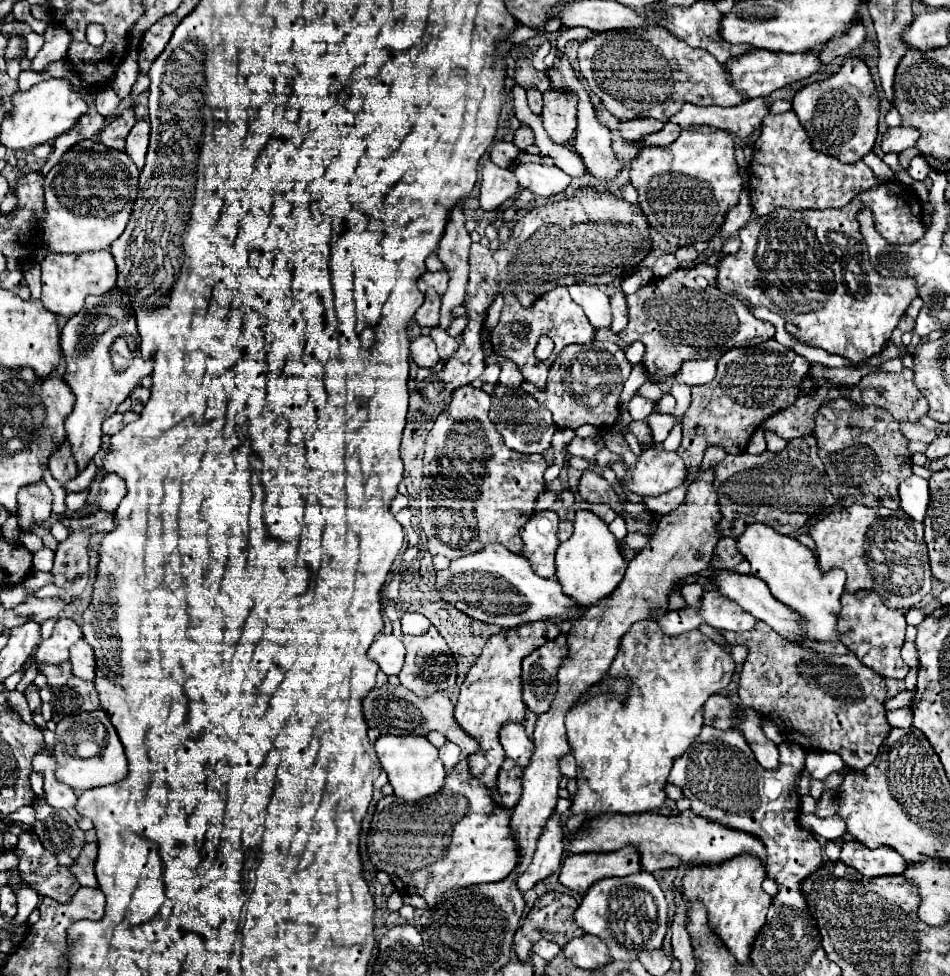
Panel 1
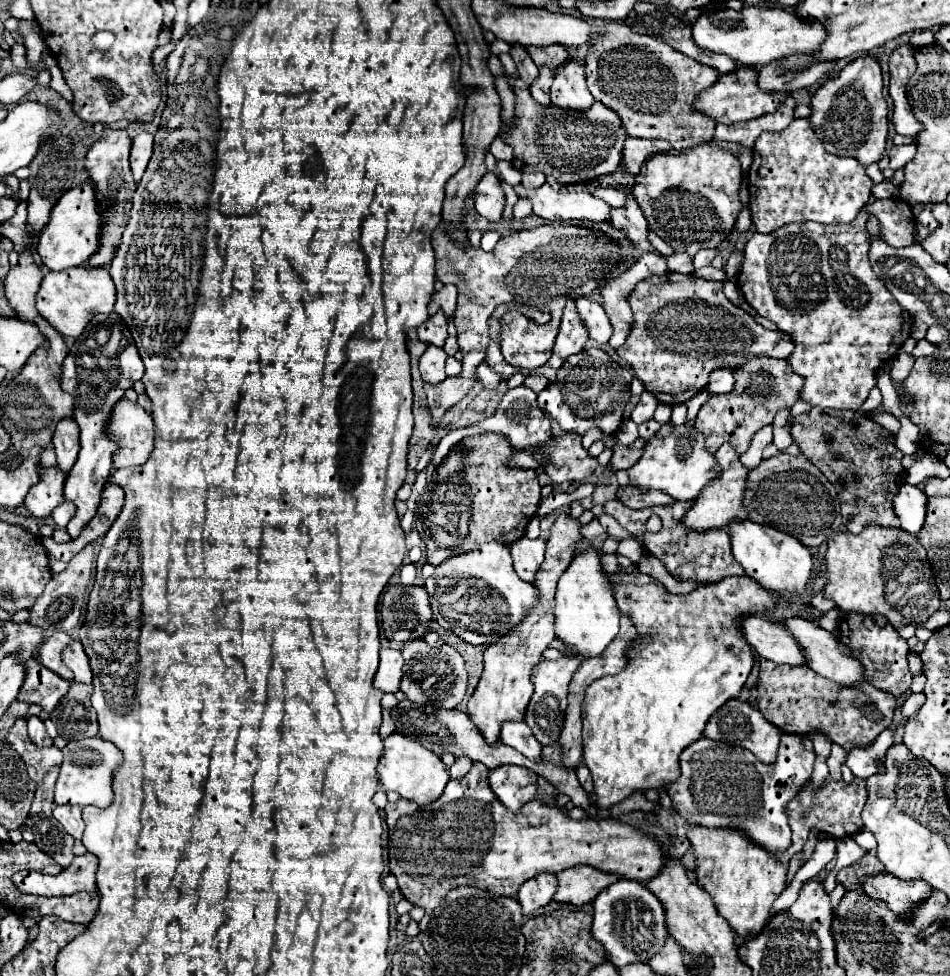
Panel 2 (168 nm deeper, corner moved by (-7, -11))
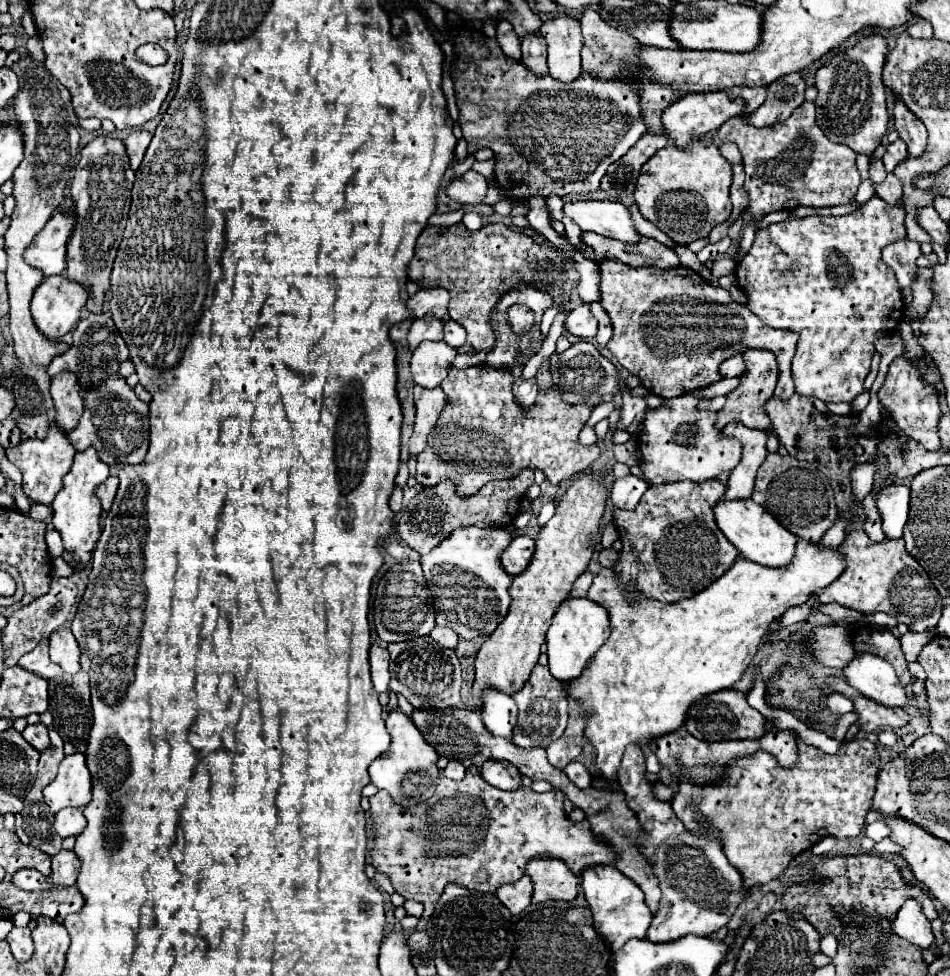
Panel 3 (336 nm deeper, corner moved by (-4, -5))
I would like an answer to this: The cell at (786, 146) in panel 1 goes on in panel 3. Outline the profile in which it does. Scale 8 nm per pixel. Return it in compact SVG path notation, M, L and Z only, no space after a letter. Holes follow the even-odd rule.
M806 101L800 107L794 109L794 113L776 125L770 127L752 127L746 119L740 117L732 117L728 119L720 129L718 129L718 137L722 143L734 143L740 153L742 153L742 165L744 165L744 173L746 173L746 191L750 197L750 207L748 213L754 221L760 221L764 215L772 213L772 211L780 211L782 205L788 199L796 199L806 207L832 207L832 205L846 205L854 199L856 189L860 185L860 173L856 169L856 153L844 145L832 143L826 135L822 135L820 127L816 125L816 113L814 113L814 103Z

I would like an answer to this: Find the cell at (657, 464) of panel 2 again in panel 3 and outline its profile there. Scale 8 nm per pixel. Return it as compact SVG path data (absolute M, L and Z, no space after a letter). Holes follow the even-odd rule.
M680 395L664 401L656 411L648 411L646 427L640 431L638 443L642 453L642 471L652 483L678 483L678 481L708 481L718 475L730 473L742 453L738 439L726 437L716 429L716 411L698 409L702 399L694 395Z

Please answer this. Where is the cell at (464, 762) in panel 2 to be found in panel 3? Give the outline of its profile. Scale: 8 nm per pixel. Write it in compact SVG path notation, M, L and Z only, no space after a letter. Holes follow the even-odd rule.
M450 761L450 763L448 763L448 767L444 769L444 775L446 775L448 779L460 781L460 779L464 779L464 775L466 775L466 769L464 769L464 765L462 765L462 763Z

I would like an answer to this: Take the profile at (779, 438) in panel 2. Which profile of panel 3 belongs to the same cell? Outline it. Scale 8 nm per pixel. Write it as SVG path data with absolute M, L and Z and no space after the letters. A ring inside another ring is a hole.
M602 259L600 263L600 303L604 311L610 315L614 335L608 341L610 353L618 359L618 363L628 369L632 375L638 375L642 385L662 397L672 399L676 395L684 395L696 389L704 389L716 381L720 381L718 365L736 353L744 353L746 349L768 349L778 359L778 383L774 395L780 399L788 399L792 395L792 375L790 363L798 345L798 335L794 331L772 329L762 323L746 305L736 303L730 293L722 287L712 287L704 281L696 271L688 267L676 269L658 269L658 267L626 267L616 259Z

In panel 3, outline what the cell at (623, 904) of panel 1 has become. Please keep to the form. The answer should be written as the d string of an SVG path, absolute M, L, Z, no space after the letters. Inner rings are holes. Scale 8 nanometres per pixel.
M612 865L602 867L586 867L580 875L582 889L588 901L588 907L594 915L594 927L596 931L610 943L612 951L618 951L628 939L644 939L646 929L652 919L652 911L644 903L644 893L640 887L636 887L626 875L616 871Z

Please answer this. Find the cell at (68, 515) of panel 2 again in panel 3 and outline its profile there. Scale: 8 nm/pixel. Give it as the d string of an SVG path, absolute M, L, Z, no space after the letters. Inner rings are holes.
M32 503L28 515L30 515L32 519L36 519L36 521L46 521L46 519L50 521L50 519L52 519L52 509L46 507L46 505L36 505L36 503Z

